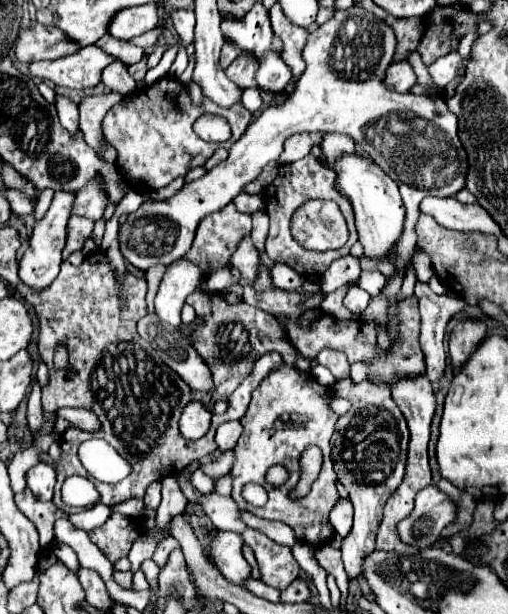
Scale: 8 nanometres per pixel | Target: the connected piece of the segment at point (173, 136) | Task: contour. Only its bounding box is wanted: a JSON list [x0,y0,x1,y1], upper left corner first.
[102,75,252,193]

